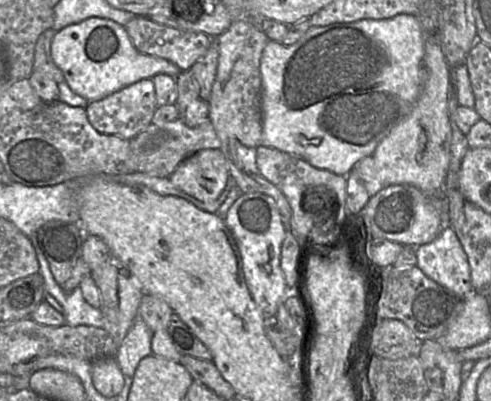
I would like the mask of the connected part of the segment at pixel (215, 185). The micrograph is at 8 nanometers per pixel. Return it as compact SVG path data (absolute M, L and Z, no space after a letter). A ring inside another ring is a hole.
M220 149L201 150L183 161L171 174L171 183L195 199L215 201L230 176L224 153Z

